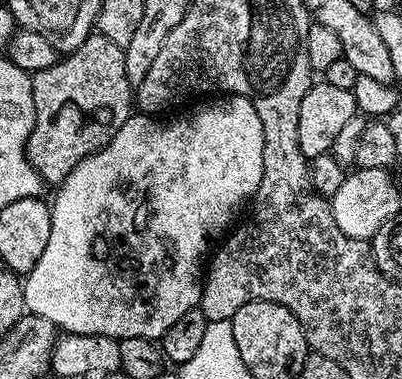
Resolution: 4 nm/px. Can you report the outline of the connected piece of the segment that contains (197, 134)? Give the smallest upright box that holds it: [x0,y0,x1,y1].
[22,94,264,339]

